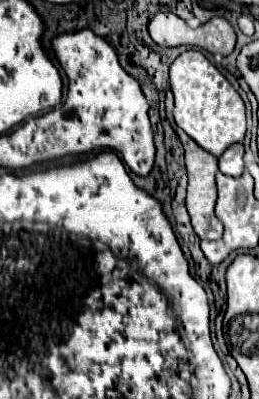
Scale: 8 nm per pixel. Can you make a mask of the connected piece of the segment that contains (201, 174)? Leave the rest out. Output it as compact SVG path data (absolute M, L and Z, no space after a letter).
M173 123L173 129L179 135L179 139L183 143L183 149L185 149L185 165L187 165L187 177L189 177L187 211L189 211L189 217L191 217L191 225L193 225L195 233L199 235L199 239L219 239L223 235L223 225L215 217L215 199L217 199L215 173L219 171L217 169L217 159L211 153L205 153L205 149L201 149L195 141L189 141L189 137L185 137L185 133L179 133L175 123Z

